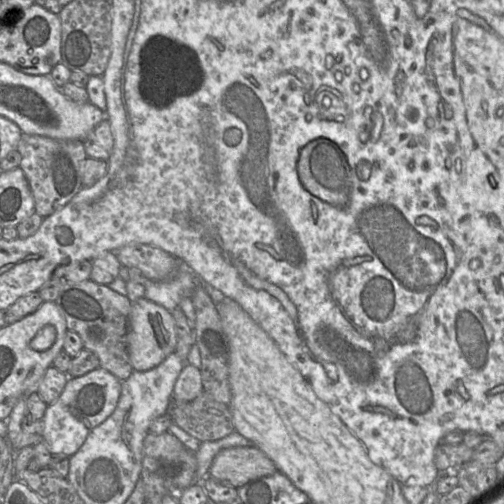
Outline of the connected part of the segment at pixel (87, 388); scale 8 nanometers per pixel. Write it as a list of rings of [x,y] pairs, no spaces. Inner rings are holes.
[[[98,367],[67,381],[59,398],[48,405],[44,415],[42,442],[52,455],[74,455],[92,429],[104,422],[115,410],[122,382],[112,373]]]

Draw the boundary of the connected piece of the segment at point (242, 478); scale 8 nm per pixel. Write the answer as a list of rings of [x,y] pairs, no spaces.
[[[257,447],[224,449],[214,458],[209,477],[234,488],[277,472],[274,462]]]

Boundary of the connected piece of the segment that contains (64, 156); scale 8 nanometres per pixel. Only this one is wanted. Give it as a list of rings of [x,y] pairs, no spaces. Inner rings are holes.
[[[22,133],[18,148],[23,171],[34,198],[35,213],[45,218],[63,208],[82,186],[82,166],[86,155],[83,141],[60,141]]]

